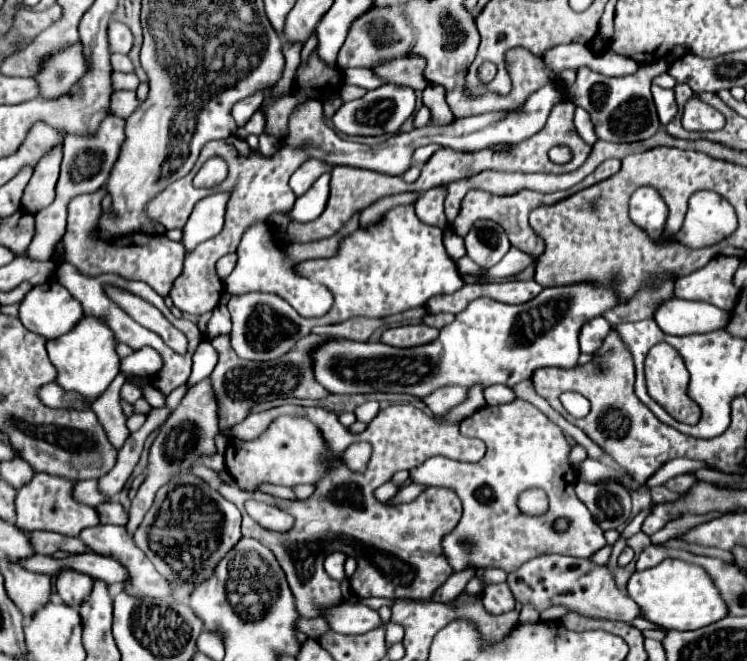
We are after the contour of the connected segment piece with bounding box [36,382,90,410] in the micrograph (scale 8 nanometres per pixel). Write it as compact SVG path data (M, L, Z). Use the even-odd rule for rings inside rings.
M54 382L44 384L38 392L36 392L38 400L48 406L48 408L76 408L76 410L84 410L90 408L88 404L80 402L80 398L76 398L76 394L64 394L64 390L60 390L60 386L56 386Z

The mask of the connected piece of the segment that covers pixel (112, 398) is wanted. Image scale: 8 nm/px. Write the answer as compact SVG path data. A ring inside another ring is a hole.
M118 374L110 388L92 404L92 410L96 412L100 424L104 426L110 442L116 448L122 448L124 440L128 438L128 428L126 428L126 416L120 406L120 388L126 382L124 374Z

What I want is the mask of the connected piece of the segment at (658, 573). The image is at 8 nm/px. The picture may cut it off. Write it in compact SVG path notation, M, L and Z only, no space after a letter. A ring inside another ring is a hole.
M664 560L644 572L634 572L626 584L626 594L638 604L642 618L666 630L696 630L724 618L726 606L704 568L680 560Z

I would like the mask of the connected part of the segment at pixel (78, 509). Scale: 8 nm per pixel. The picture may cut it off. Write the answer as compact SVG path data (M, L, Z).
M36 474L16 494L16 526L20 530L50 530L64 536L78 536L84 528L98 524L98 514L92 506L84 506L72 500L72 480L56 478L50 474Z

